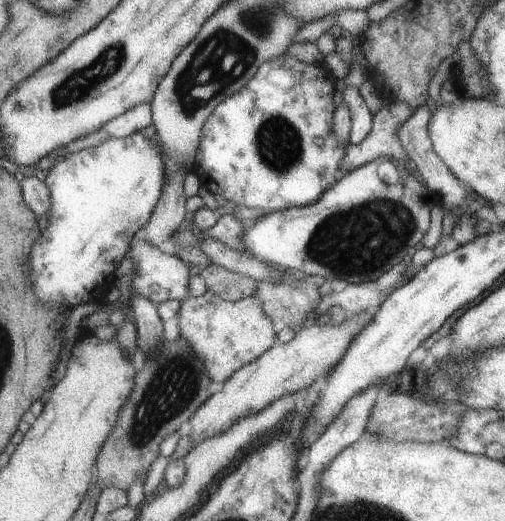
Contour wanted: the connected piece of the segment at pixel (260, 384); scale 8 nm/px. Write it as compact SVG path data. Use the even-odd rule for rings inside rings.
M360 312L346 316L338 326L331 326L324 321L319 327L315 322L306 323L295 330L292 340L285 344L276 342L274 346L261 353L260 357L231 373L231 376L223 381L221 391L210 395L188 418L185 430L191 447L206 438L221 434L240 418L258 413L279 397L306 389L317 377L324 377L343 356L350 340L368 323L368 320L371 320L371 317L368 312Z

